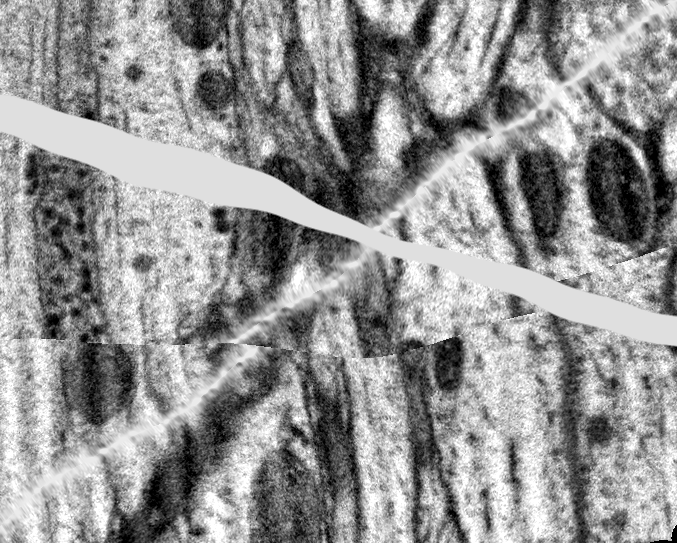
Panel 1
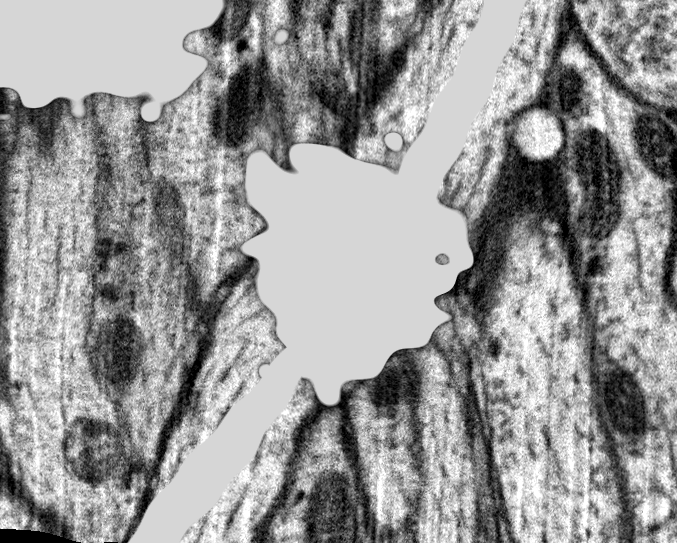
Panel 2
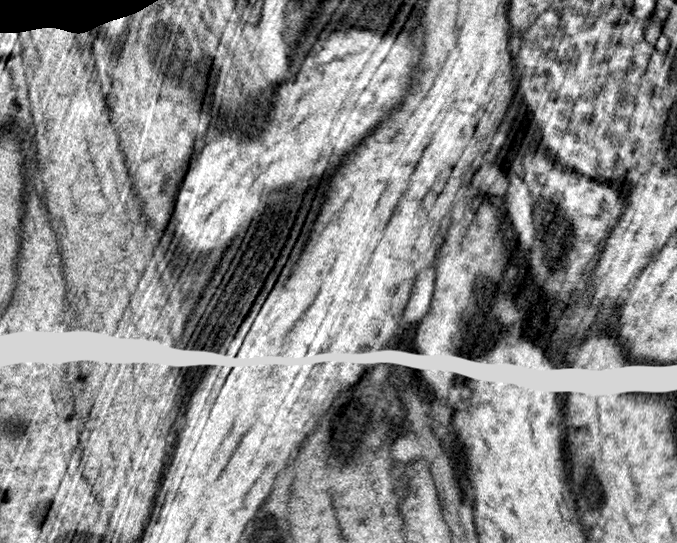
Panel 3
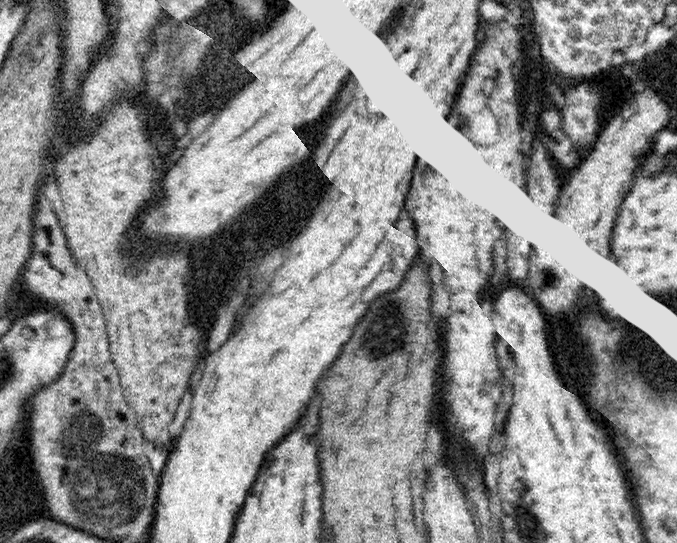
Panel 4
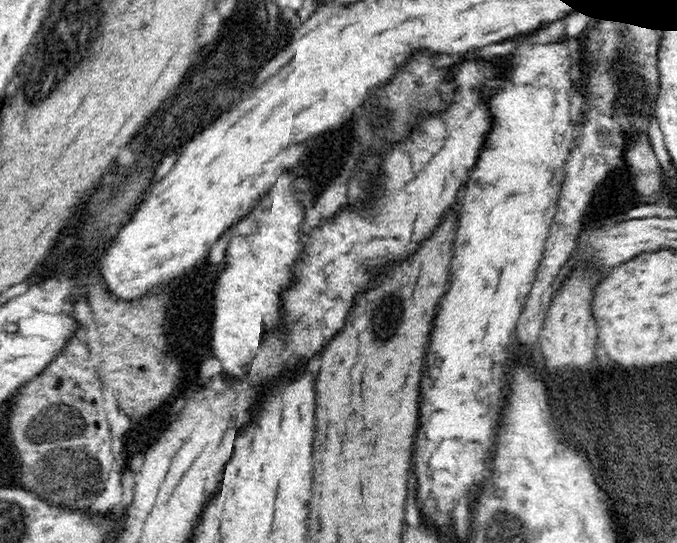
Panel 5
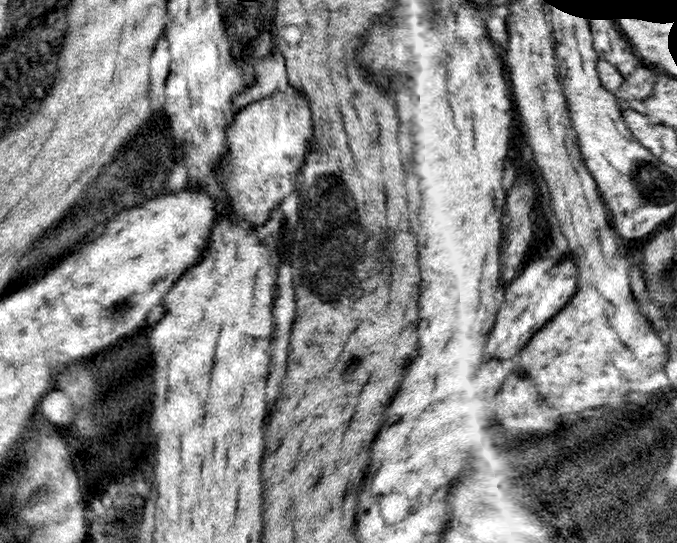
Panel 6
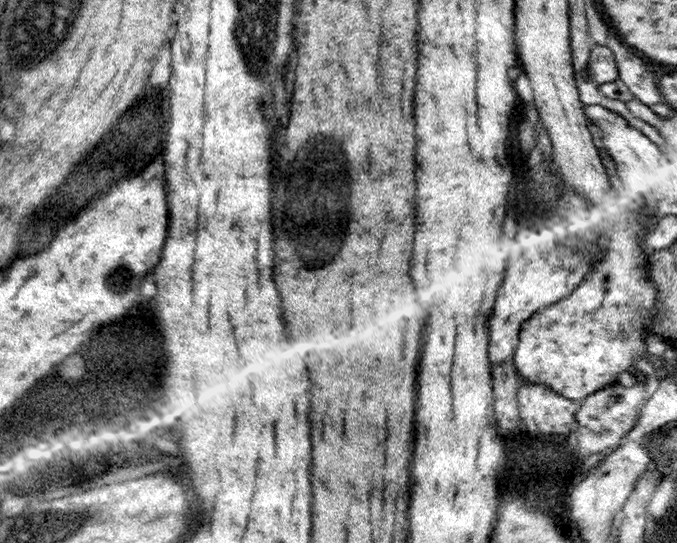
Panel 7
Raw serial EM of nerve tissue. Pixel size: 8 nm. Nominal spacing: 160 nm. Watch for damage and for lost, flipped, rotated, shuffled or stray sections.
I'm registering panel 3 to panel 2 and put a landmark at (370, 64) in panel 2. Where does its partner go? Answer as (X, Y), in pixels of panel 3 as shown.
(348, 133)

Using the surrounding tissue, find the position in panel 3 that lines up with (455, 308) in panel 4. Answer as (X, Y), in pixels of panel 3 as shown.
(427, 381)

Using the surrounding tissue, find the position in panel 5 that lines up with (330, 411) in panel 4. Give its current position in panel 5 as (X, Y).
(328, 409)

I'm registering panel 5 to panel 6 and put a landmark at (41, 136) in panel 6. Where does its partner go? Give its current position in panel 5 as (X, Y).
(91, 84)

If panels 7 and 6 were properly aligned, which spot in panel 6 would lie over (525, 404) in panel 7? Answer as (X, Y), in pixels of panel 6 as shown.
(493, 416)

